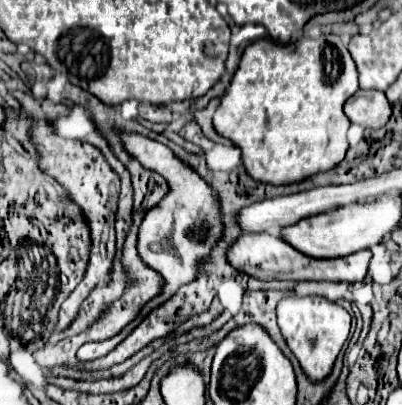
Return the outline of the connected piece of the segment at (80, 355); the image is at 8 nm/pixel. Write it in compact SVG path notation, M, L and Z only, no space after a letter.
M115 336L113 340L103 340L103 342L89 342L89 344L83 344L77 352L77 360L79 362L91 362L91 360L97 360L97 358L103 358L107 356L109 352L113 352L119 342L123 340L123 336Z

